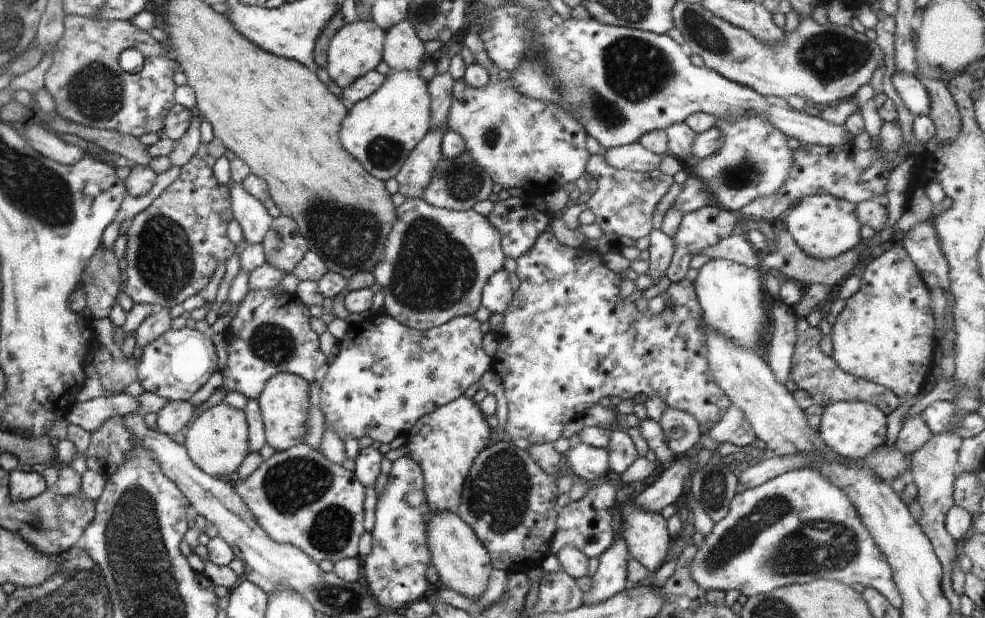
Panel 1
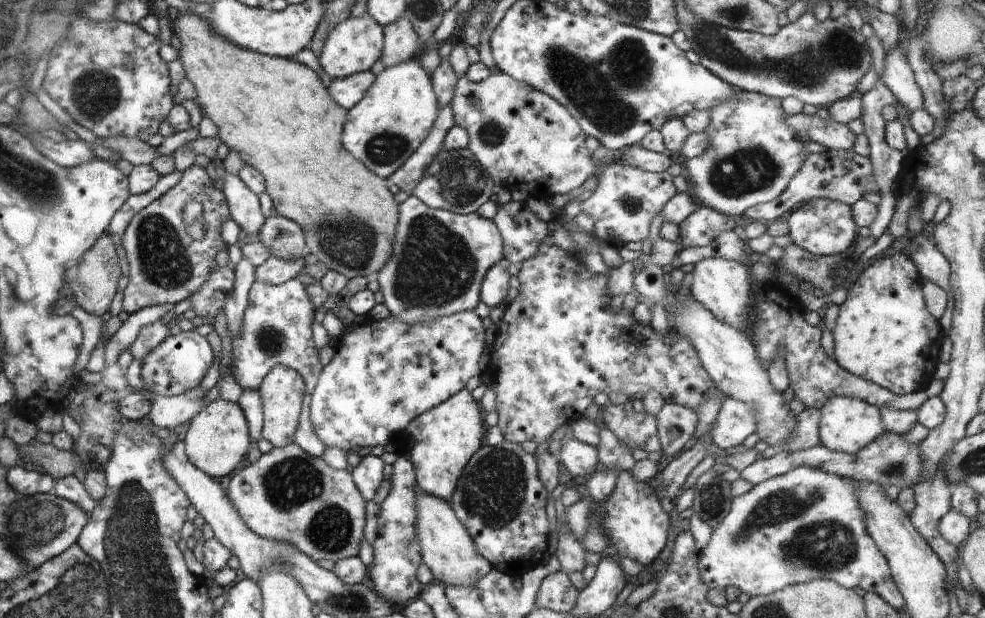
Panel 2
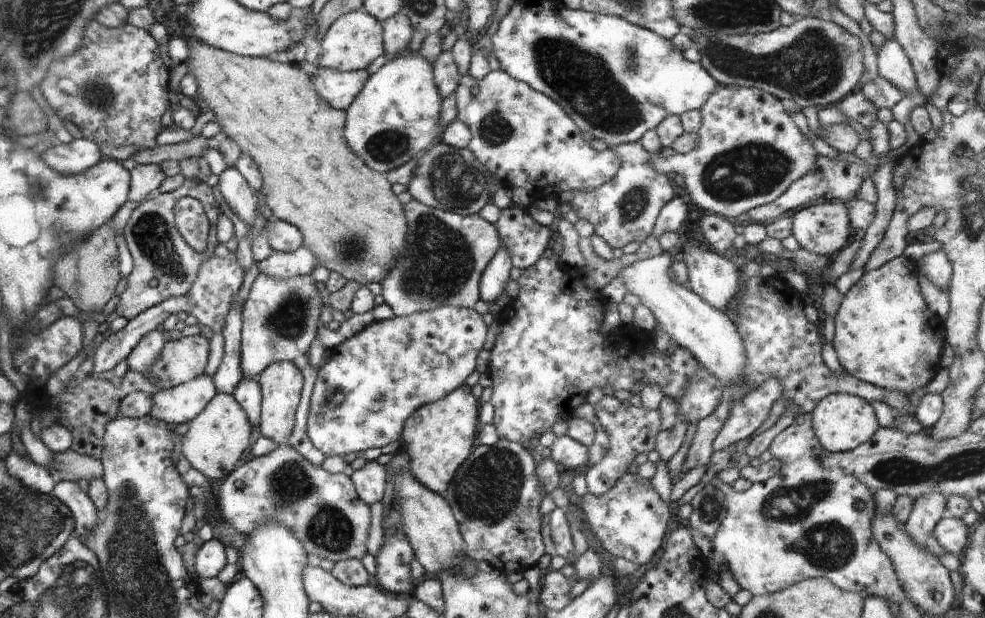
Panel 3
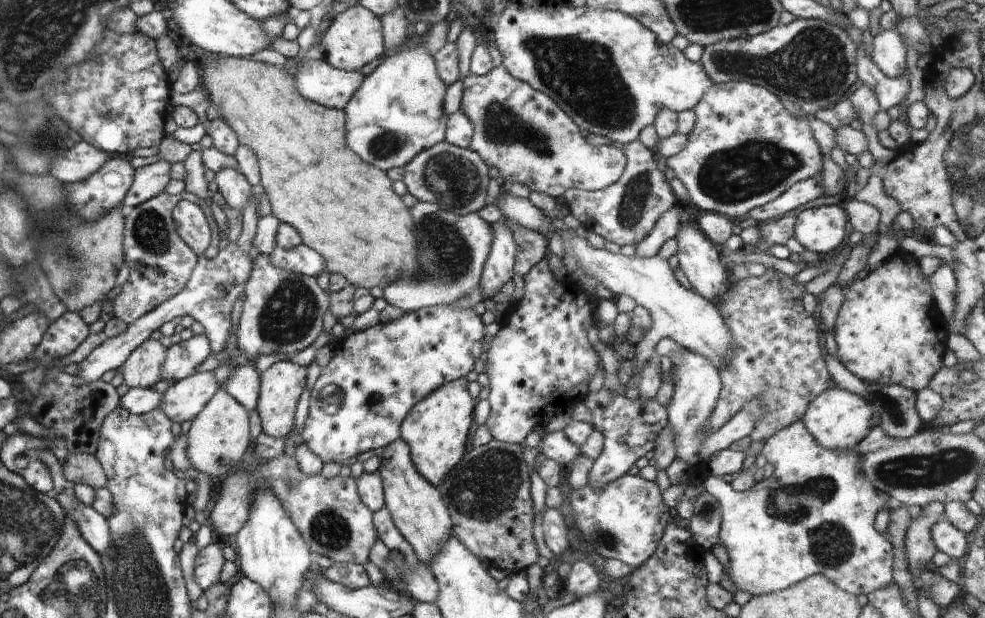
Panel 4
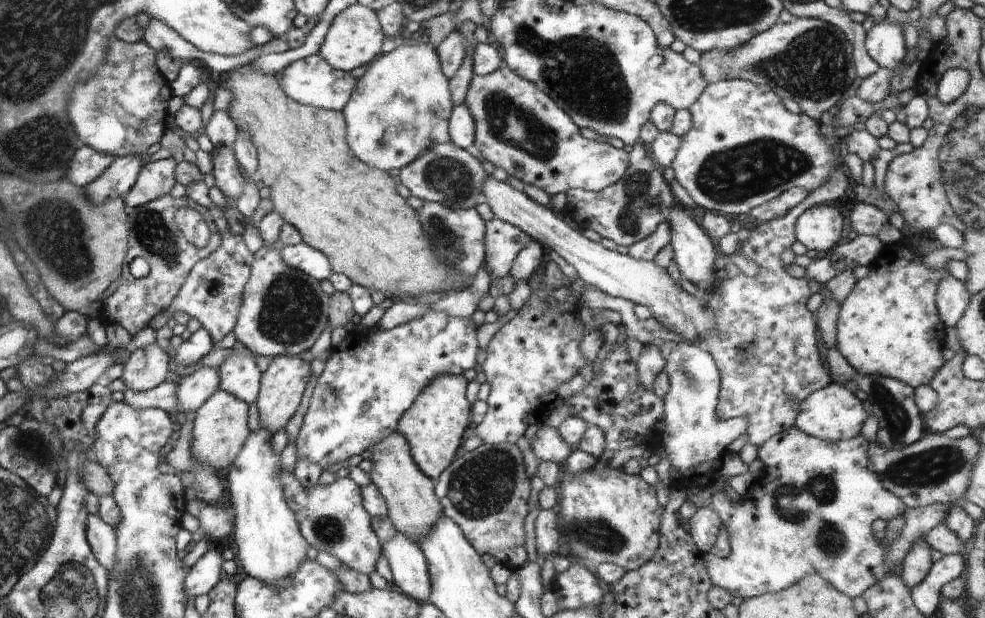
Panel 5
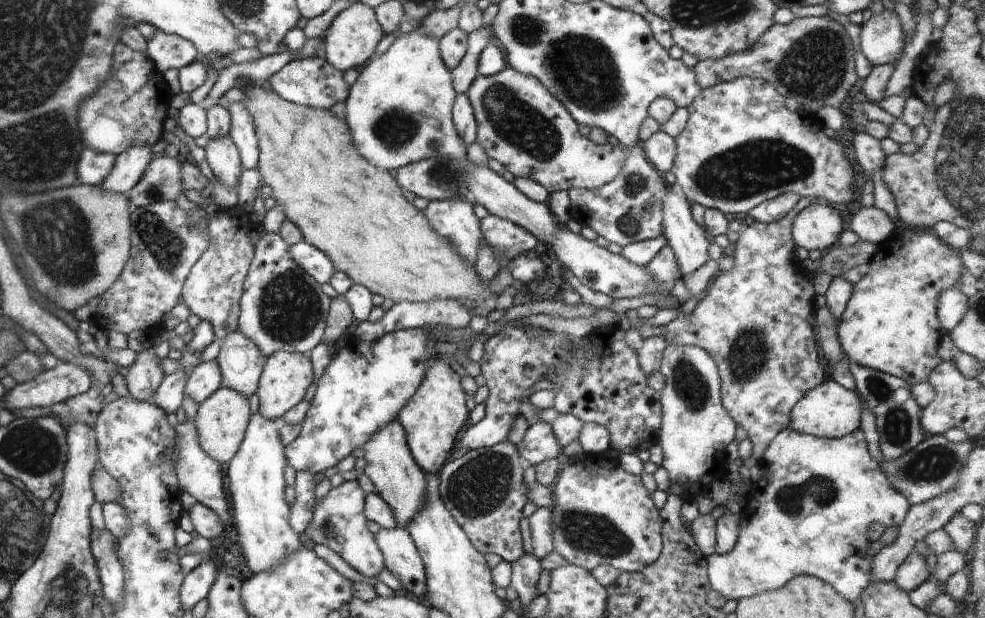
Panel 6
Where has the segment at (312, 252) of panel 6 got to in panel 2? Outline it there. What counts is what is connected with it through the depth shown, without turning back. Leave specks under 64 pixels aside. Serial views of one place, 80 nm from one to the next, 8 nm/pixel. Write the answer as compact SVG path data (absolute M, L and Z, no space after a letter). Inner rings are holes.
M304 252L298 260L282 260L282 258L270 256L261 266L255 268L255 280L278 285L295 279L302 272L306 255L307 252Z

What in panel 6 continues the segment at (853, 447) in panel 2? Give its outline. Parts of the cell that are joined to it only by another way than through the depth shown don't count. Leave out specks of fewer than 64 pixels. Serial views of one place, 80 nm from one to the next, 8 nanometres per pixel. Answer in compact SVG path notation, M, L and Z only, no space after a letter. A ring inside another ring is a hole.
M834 380L824 381L821 385L808 390L794 405L789 428L799 433L837 439L859 429L862 407L862 399L855 391L846 389Z

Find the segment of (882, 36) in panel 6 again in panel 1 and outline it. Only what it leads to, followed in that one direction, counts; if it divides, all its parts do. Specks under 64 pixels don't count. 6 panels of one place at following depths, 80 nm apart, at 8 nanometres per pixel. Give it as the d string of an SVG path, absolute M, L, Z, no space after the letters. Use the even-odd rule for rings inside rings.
M896 68L892 78L894 88L906 108L916 116L930 115L930 94L922 86L922 82L912 74L900 72Z

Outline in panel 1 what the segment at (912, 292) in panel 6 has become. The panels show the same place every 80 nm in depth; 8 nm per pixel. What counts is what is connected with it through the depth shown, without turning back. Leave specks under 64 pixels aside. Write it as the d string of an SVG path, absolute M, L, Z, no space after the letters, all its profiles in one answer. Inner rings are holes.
M899 237L878 258L870 258L858 274L861 286L853 296L846 299L846 306L833 325L830 356L843 372L880 384L892 390L899 398L918 395L935 370L934 350L939 345L936 340L935 318L930 310L930 288L924 284Z

